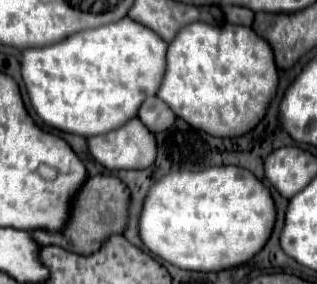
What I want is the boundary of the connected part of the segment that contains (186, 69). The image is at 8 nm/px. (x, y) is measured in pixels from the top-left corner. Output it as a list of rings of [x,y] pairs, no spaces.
[[[191,23],[169,43],[167,71],[157,97],[195,129],[213,137],[239,137],[263,121],[277,85],[273,49],[251,27]]]

